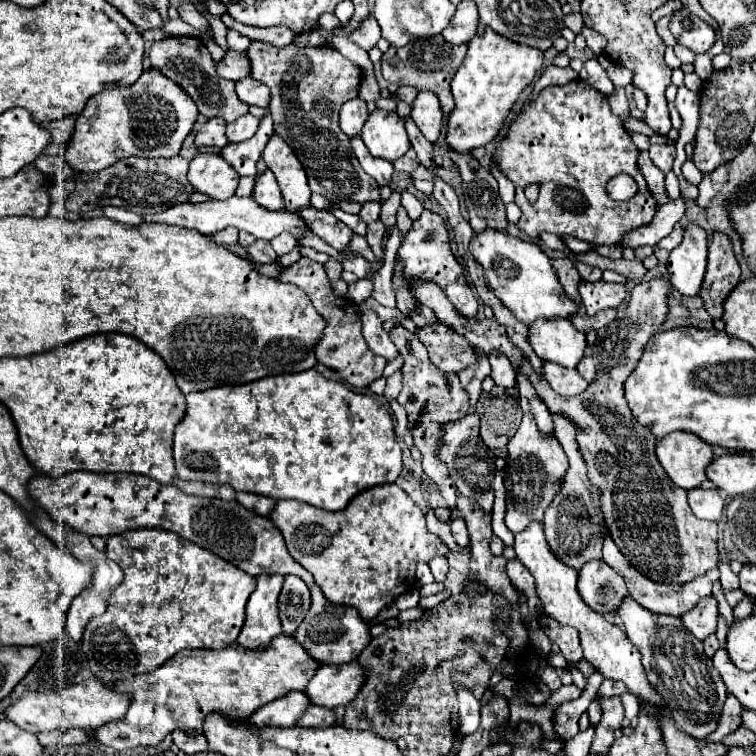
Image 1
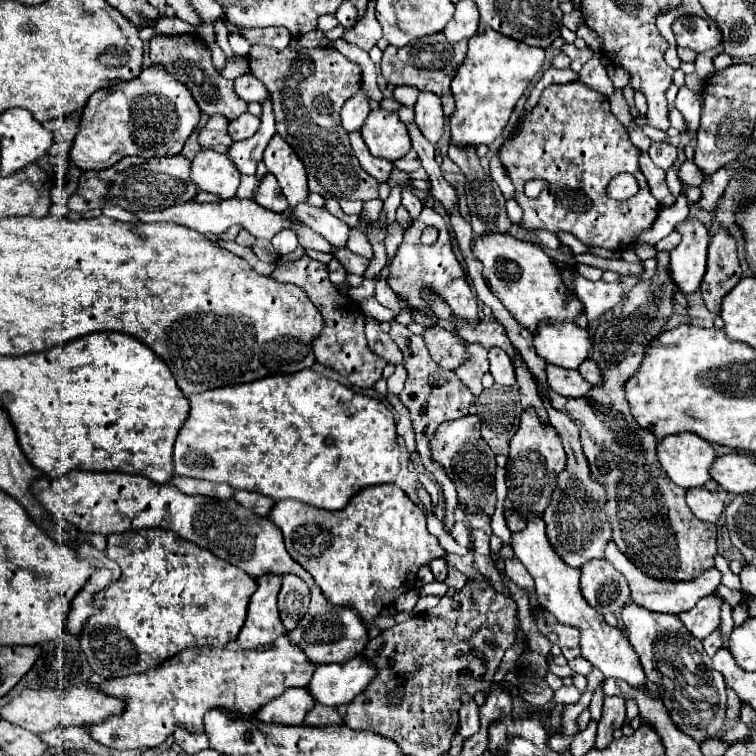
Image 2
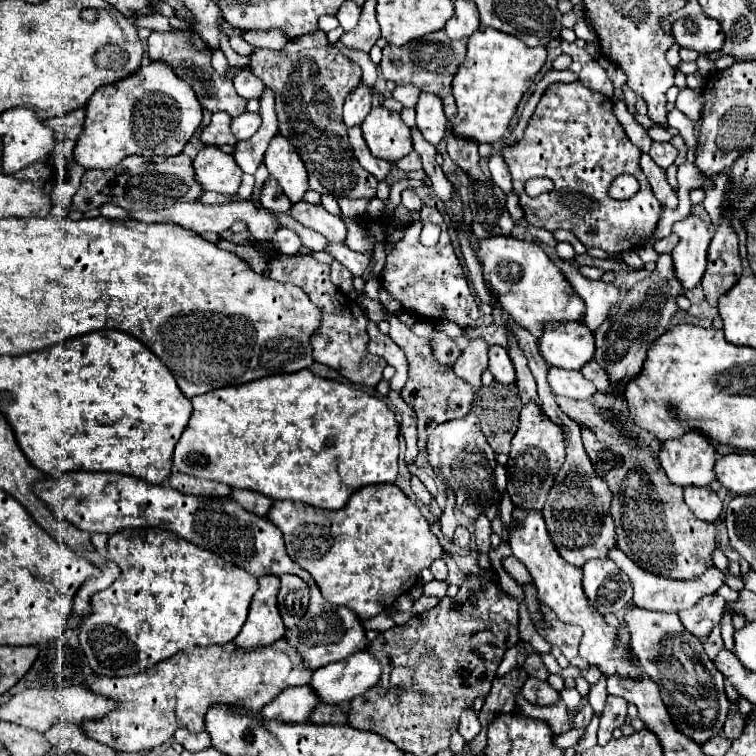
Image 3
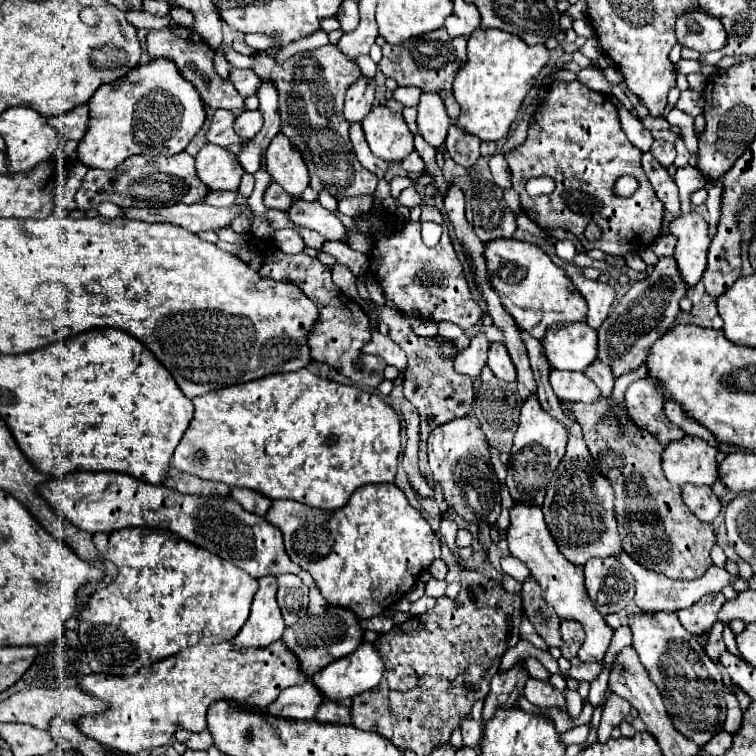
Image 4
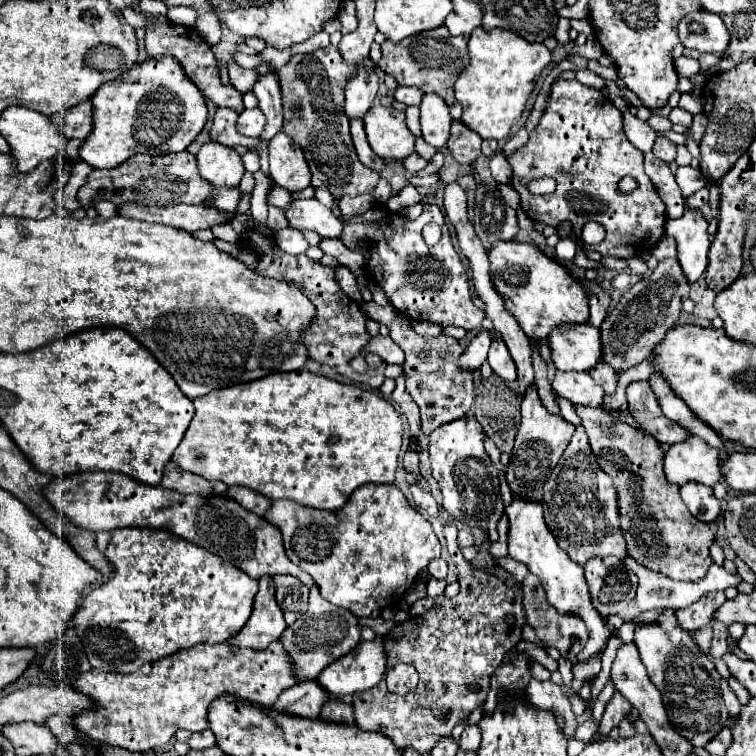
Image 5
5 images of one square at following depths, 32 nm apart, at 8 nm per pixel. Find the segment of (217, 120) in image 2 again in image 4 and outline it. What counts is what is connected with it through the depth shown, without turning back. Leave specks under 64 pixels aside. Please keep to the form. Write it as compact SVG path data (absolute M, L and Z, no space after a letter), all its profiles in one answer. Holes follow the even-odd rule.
M216 110L216 112L214 112L214 118L212 118L212 124L210 124L208 132L206 132L206 140L208 140L210 144L218 144L218 146L224 146L224 148L228 148L228 146L232 146L232 144L246 144L246 140L242 140L242 138L234 132L234 128L232 128L234 118L236 118L236 116L234 116L232 112Z

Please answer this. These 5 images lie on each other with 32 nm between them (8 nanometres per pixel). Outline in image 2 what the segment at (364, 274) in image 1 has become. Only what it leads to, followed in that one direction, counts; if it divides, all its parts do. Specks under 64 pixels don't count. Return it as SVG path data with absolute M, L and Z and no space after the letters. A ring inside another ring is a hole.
M336 248L334 256L336 256L336 260L338 260L348 272L352 272L352 274L356 274L356 276L364 276L364 272L366 272L366 268L368 268L368 258L358 256L358 254L350 252L348 248Z

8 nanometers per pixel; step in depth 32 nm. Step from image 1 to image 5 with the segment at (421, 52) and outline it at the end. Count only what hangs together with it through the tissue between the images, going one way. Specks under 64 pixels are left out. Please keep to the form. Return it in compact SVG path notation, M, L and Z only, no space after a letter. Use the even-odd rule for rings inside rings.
M444 26L410 36L398 44L386 40L382 44L382 60L378 62L378 66L382 68L384 74L394 76L400 86L418 86L422 92L436 92L438 96L442 96L450 108L450 116L458 120L462 108L454 98L452 86L458 74L468 64L466 42L468 42L466 36L450 36L450 32Z

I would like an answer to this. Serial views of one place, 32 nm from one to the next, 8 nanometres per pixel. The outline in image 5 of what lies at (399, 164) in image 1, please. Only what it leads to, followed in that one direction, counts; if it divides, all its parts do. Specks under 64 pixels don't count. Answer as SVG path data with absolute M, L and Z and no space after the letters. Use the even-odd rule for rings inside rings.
M414 152L414 154L410 154L410 156L402 162L402 166L404 166L410 174L416 174L416 172L420 172L420 170L426 166L426 160L420 158L420 156Z

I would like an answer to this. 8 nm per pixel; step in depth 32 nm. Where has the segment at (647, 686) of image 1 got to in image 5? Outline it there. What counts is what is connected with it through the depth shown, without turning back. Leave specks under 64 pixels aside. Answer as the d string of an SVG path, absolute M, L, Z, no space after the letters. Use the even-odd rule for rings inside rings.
M514 498L510 506L506 506L506 514L510 518L510 530L508 530L508 556L512 556L518 562L524 562L532 574L536 574L542 582L542 588L546 592L548 604L552 604L562 614L574 614L584 620L588 628L588 642L584 644L582 652L578 652L578 660L590 660L594 656L600 656L612 636L612 632L604 626L602 616L592 606L588 586L584 580L584 568L570 562L564 550L554 542L552 532L544 524L542 506L538 502L526 502L520 498Z

